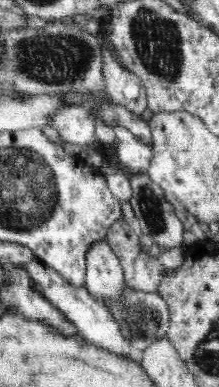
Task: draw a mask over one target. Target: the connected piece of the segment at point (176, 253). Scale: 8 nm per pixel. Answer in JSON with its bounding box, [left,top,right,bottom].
[105,218,185,293]

